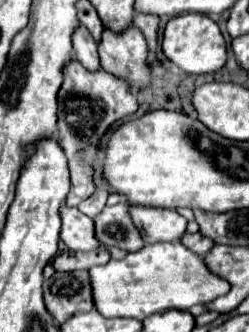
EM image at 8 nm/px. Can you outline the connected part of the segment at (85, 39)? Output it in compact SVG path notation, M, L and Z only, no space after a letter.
M79 26L73 34L73 48L75 48L75 58L81 62L83 68L89 68L89 72L97 72L101 68L99 54L97 54L97 44L91 38L89 30Z

